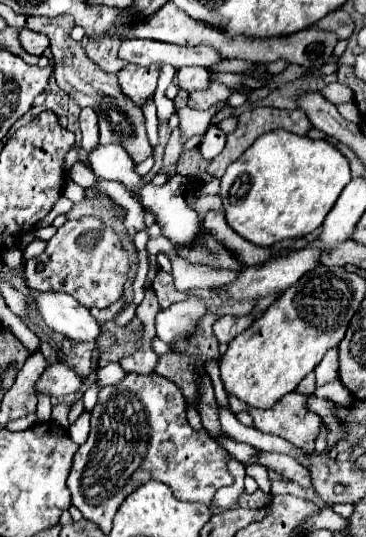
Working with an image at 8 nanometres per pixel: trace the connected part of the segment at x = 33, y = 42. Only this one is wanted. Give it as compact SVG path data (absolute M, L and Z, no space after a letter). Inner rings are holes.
M20 30L18 38L20 38L22 48L30 54L36 54L36 56L42 56L44 48L50 44L44 34L38 34L38 32L32 32L32 30Z

